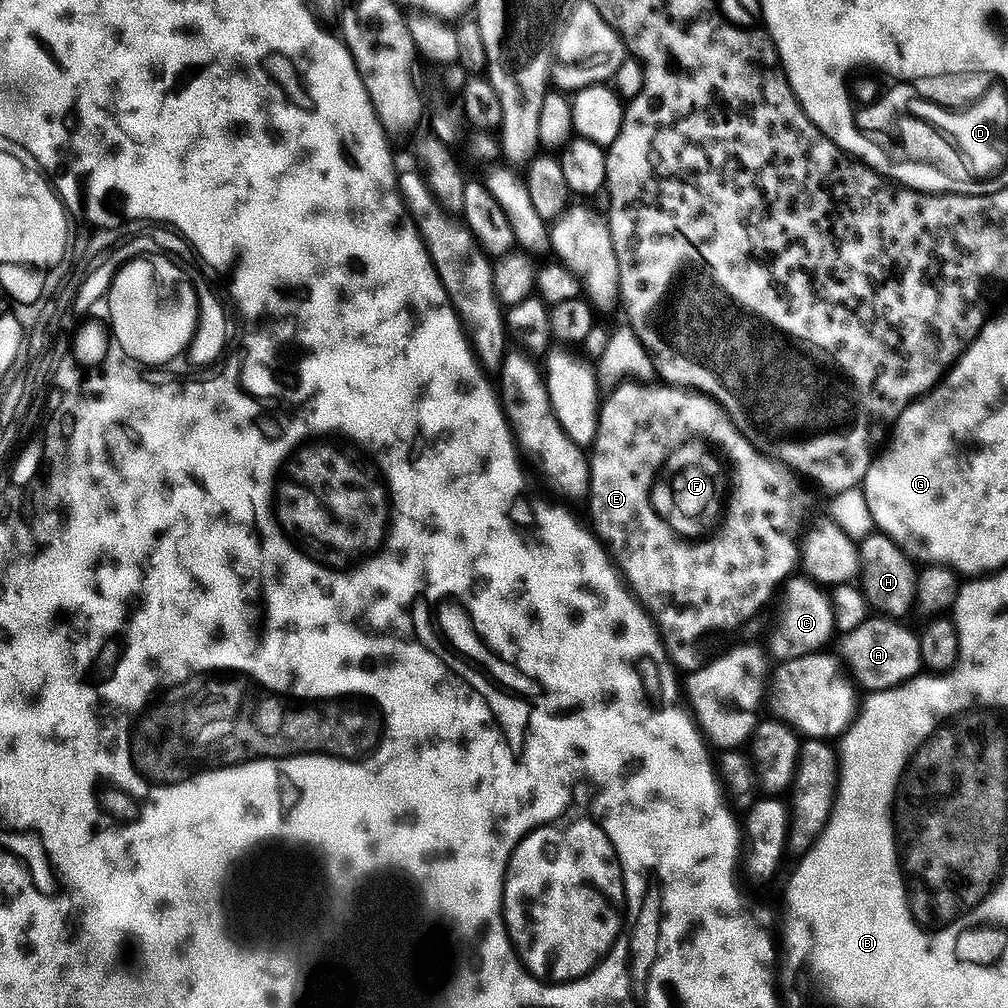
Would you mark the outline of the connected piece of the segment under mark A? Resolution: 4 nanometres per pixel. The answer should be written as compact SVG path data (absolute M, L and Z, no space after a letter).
M876 614L854 626L854 630L843 633L839 639L839 659L846 665L851 679L861 689L892 688L895 684L913 679L921 671L920 637L916 632L912 633L899 619Z

